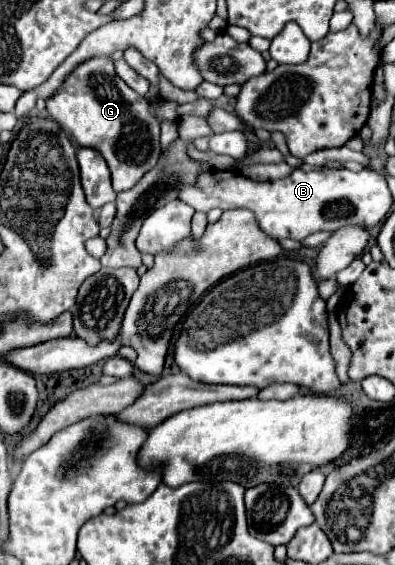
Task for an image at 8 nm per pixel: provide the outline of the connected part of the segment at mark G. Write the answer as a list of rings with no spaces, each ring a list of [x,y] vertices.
[[[90,57],[78,63],[58,91],[46,99],[46,109],[78,145],[94,147],[106,157],[116,193],[132,189],[160,159],[160,123],[150,115],[146,97],[134,93],[116,75],[112,57]]]

